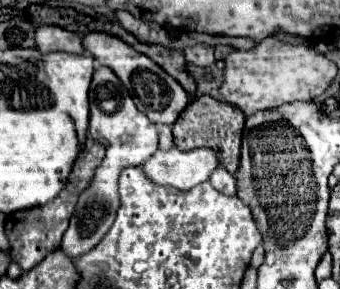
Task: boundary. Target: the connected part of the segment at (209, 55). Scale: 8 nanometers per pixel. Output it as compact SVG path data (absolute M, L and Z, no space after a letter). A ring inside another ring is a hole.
M197 44L197 46L191 46L191 48L185 48L185 58L187 58L189 64L195 64L195 66L211 66L211 64L215 62L213 48L203 46L203 44Z

